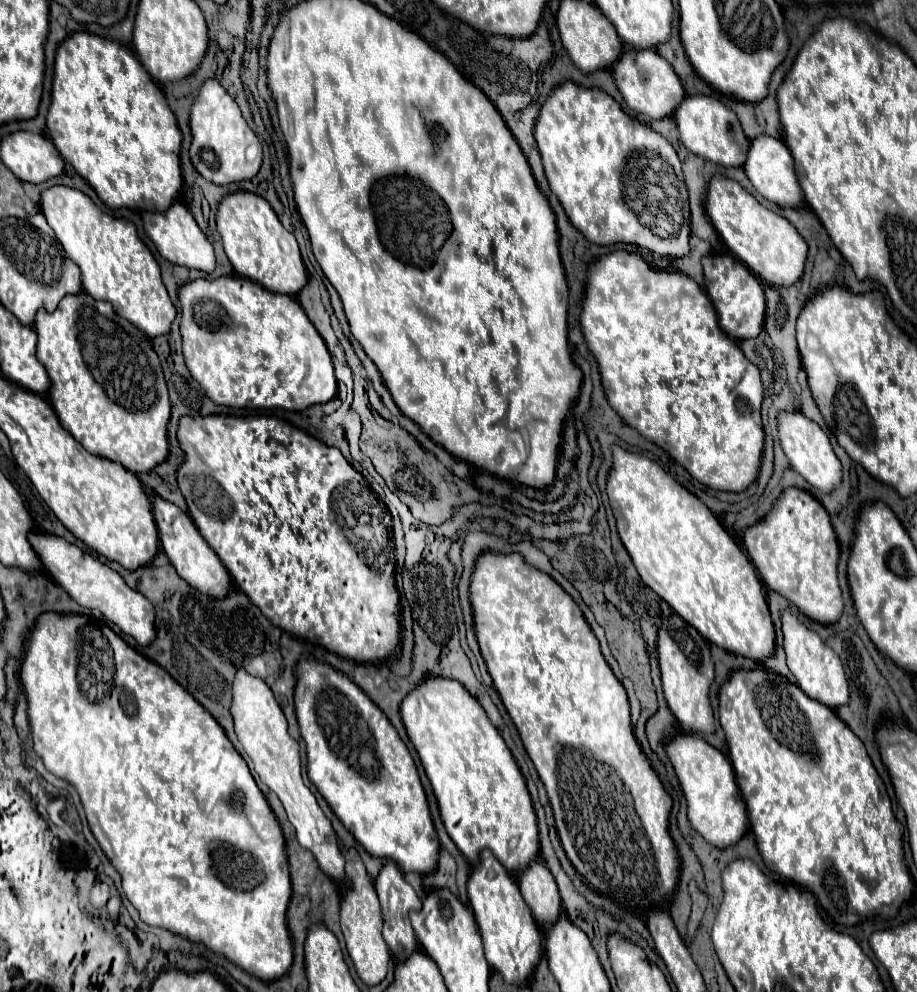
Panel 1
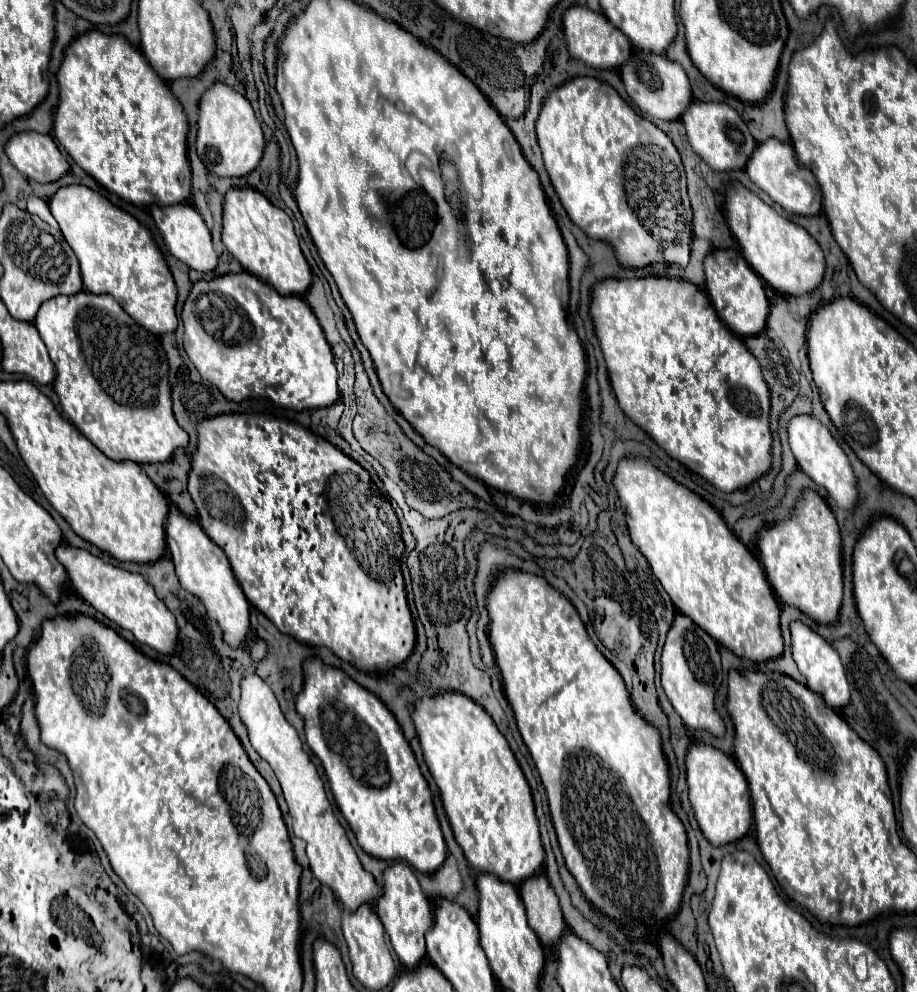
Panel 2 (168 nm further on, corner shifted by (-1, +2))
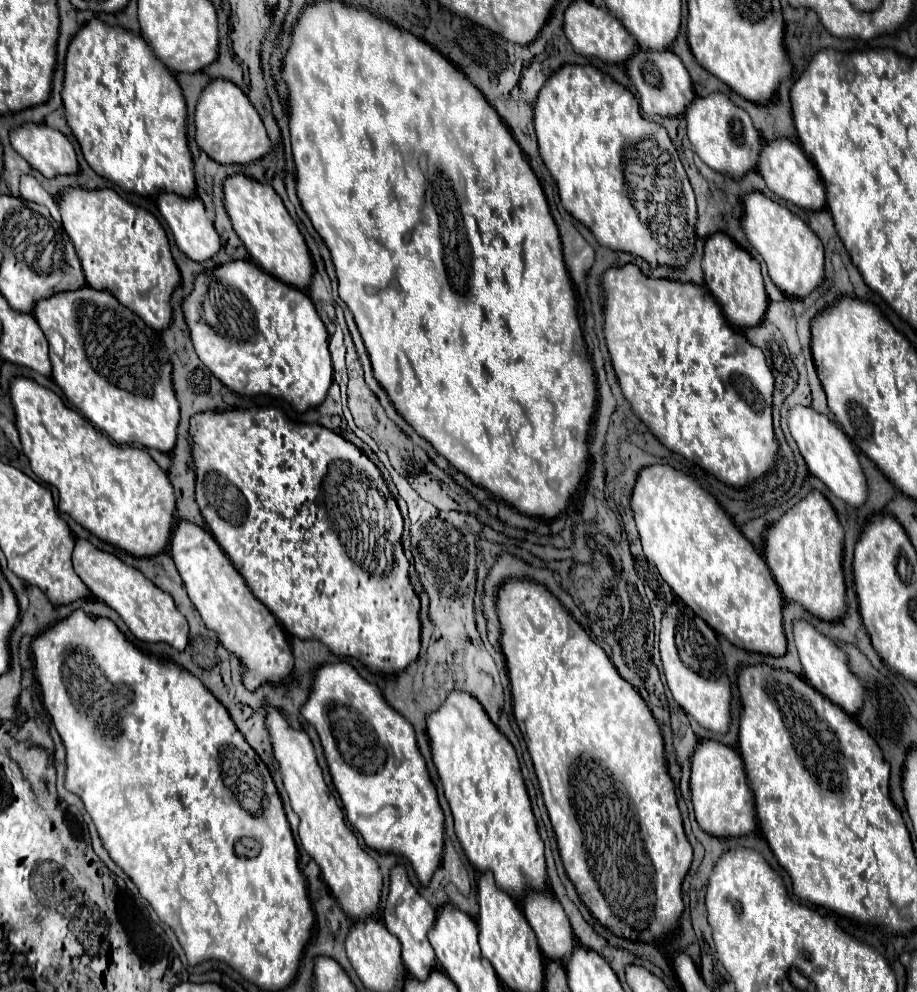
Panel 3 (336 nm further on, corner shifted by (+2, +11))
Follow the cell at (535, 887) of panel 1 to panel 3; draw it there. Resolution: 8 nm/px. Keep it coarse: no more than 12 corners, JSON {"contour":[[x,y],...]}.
{"contour":[[529,892],[523,914],[549,960],[577,940],[551,894]]}

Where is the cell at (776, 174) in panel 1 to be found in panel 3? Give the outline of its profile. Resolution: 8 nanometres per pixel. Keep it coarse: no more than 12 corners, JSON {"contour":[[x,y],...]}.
{"contour":[[791,140],[761,152],[769,190],[805,210],[823,210],[826,190]]}

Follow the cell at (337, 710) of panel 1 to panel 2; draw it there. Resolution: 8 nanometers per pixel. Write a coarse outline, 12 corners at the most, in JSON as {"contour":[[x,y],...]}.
{"contour":[[304,663],[296,711],[358,845],[434,873],[446,843],[390,709]]}

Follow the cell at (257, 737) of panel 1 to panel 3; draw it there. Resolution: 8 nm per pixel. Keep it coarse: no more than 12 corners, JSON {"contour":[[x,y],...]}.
{"contour":[[267,726],[301,844],[349,918],[377,916],[383,876],[323,780],[309,736]]}

